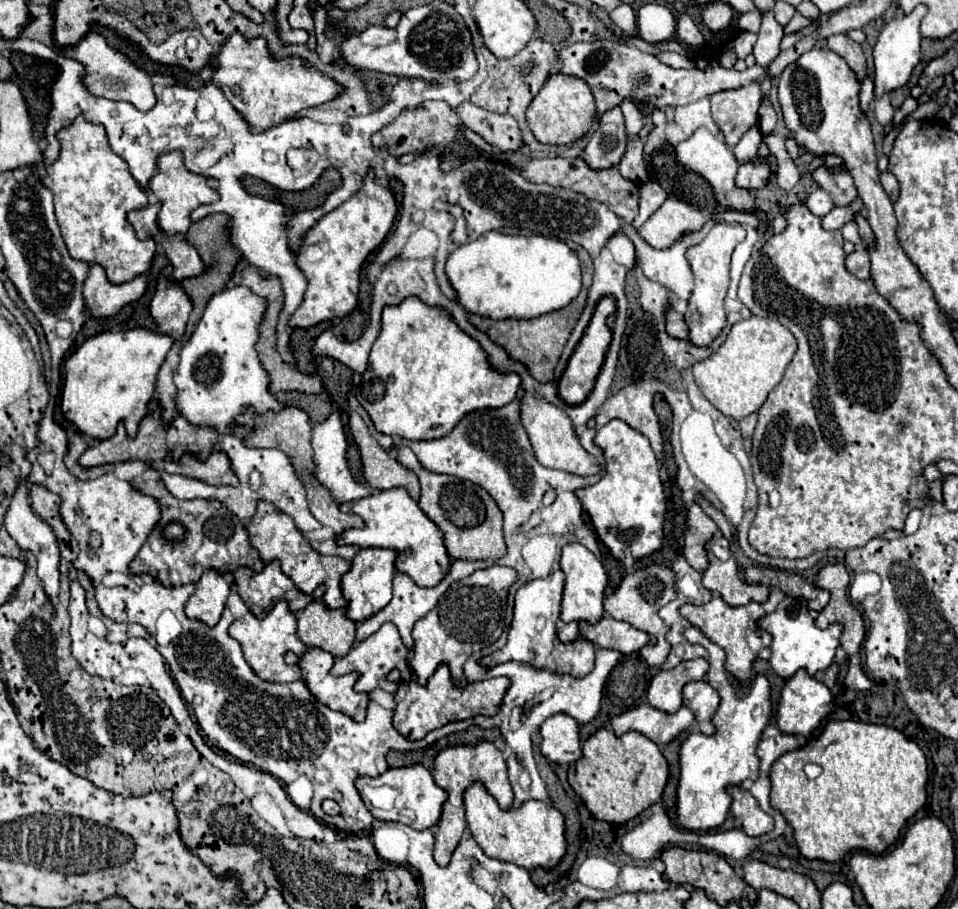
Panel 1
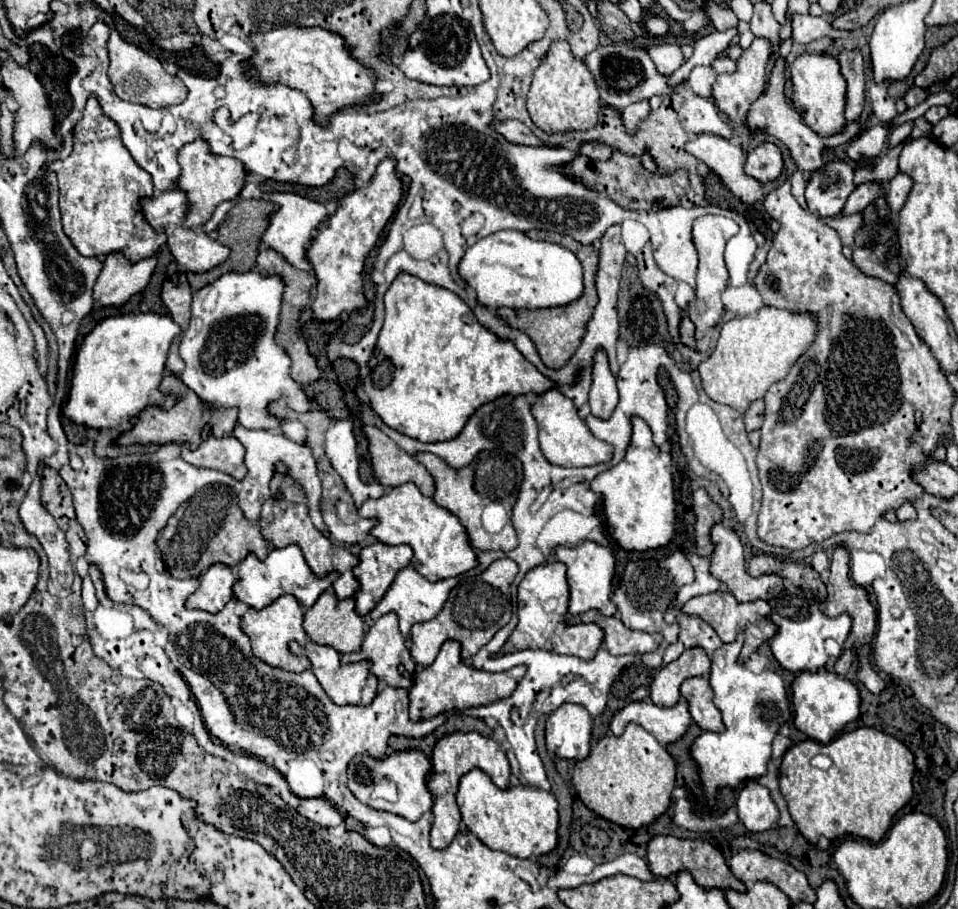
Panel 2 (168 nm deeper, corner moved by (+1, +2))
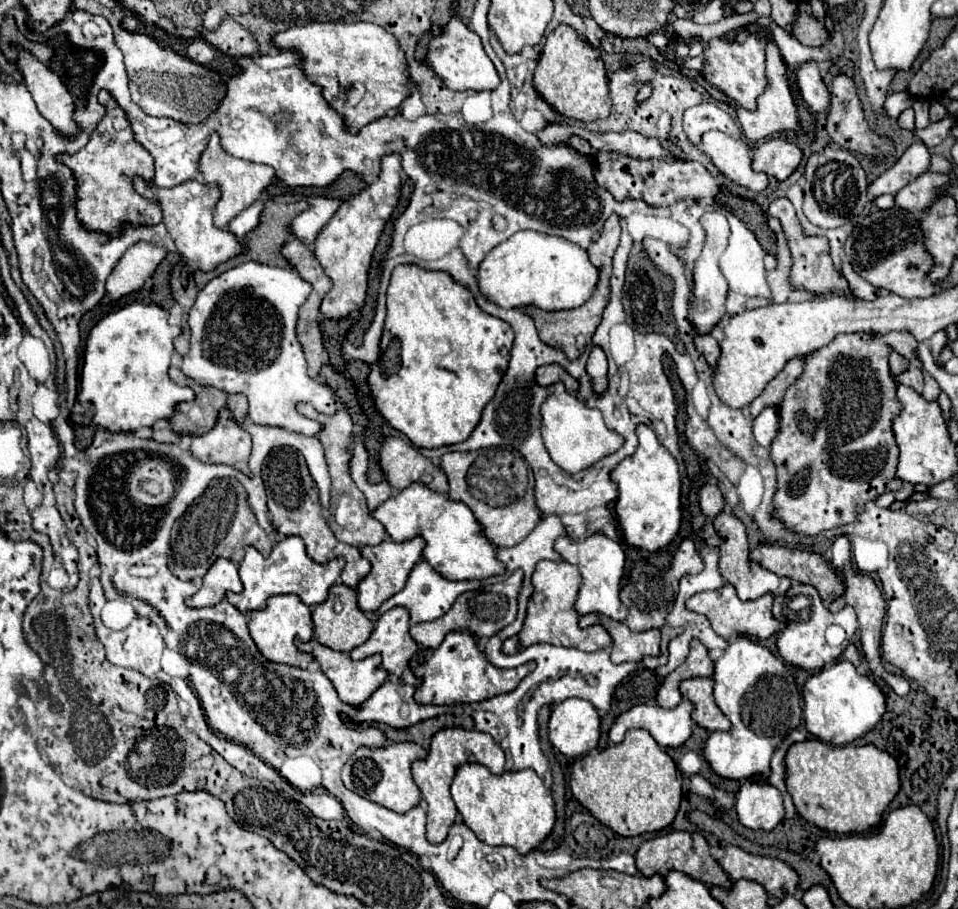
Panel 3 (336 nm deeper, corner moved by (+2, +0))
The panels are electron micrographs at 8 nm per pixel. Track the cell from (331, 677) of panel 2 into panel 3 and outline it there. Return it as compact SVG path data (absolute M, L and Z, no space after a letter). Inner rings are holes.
M295 639L295 645L298 649L301 649L301 651L313 655L313 657L319 661L321 671L329 677L329 681L333 683L333 687L335 687L339 699L341 699L343 703L347 703L347 705L355 705L355 707L357 707L357 705L361 705L363 701L367 701L367 699L383 685L383 681L385 681L385 677L387 677L387 671L381 669L381 659L379 659L379 655L371 655L371 657L367 657L367 659L353 661L349 655L339 653L339 651L333 651L333 649L325 647L325 645L321 645L317 639L311 639L309 642L301 642L299 639Z

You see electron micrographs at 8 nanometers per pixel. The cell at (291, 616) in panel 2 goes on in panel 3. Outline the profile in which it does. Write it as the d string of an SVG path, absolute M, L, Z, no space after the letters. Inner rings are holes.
M273 595L267 599L267 605L263 609L251 611L249 615L249 633L257 645L257 649L273 663L285 663L291 667L307 669L307 665L313 661L311 655L301 653L295 647L295 639L309 641L313 637L313 621L311 621L311 609L301 603L297 595Z

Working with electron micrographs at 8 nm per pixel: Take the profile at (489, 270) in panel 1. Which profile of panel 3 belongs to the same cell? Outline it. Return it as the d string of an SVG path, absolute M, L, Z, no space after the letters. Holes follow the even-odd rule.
M517 231L507 241L493 247L479 263L477 281L481 295L499 307L533 305L545 311L563 311L581 307L591 297L597 275L597 267L591 265L587 251L579 245L537 231Z

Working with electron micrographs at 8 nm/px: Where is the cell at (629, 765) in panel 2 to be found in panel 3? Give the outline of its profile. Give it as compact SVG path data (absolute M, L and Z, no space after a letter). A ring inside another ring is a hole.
M629 729L623 743L577 758L569 787L595 819L622 837L635 837L661 831L673 823L683 799L679 775L673 759L655 743L649 731Z

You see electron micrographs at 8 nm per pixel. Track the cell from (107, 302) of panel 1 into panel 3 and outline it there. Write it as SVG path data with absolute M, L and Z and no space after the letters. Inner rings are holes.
M135 243L131 245L125 255L117 261L115 269L105 281L107 297L113 301L121 299L123 295L129 295L133 291L139 291L143 283L155 273L157 265L165 257L165 249L155 247L153 243Z

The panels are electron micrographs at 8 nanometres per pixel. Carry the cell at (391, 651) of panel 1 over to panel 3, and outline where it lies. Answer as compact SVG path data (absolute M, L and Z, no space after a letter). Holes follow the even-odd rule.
M393 607L393 609L389 609L387 613L383 613L383 615L379 617L379 621L375 623L375 629L373 629L371 637L369 637L363 645L359 645L359 647L355 647L355 649L351 651L351 659L353 659L353 661L359 661L359 659L365 659L365 657L369 657L369 655L379 653L379 655L383 657L381 667L383 667L389 675L395 675L401 683L419 685L421 681L415 679L413 673L411 673L411 669L409 669L409 659L411 659L413 655L417 655L419 651L421 651L419 645L417 645L417 643L411 639L411 635L409 635L409 615L407 615L407 609L403 609L403 607Z

